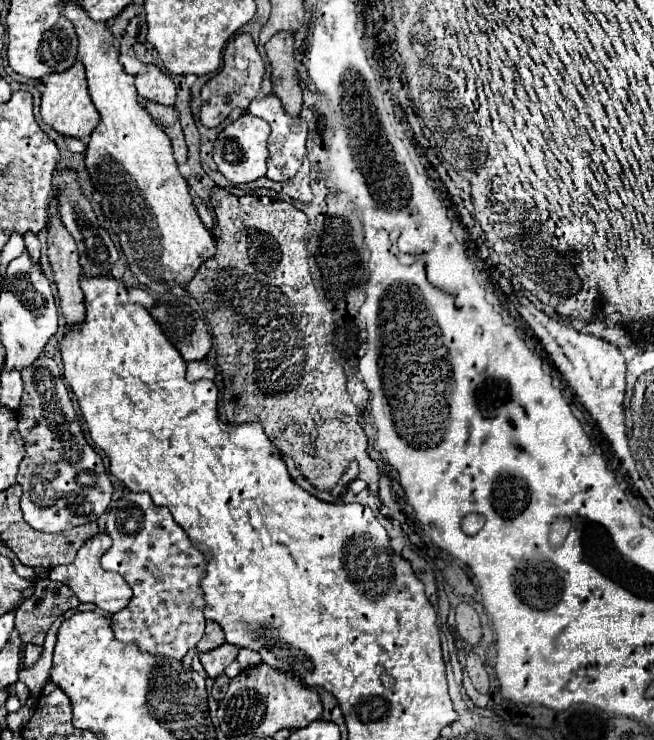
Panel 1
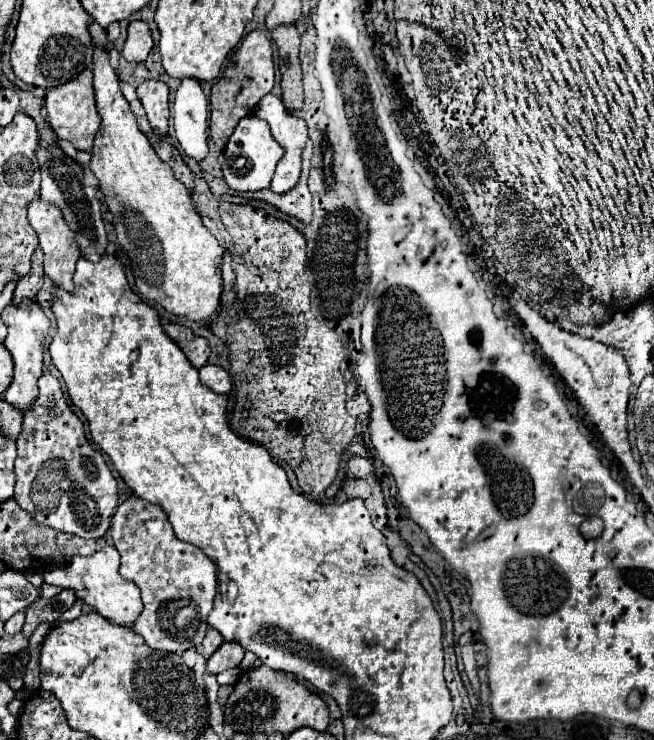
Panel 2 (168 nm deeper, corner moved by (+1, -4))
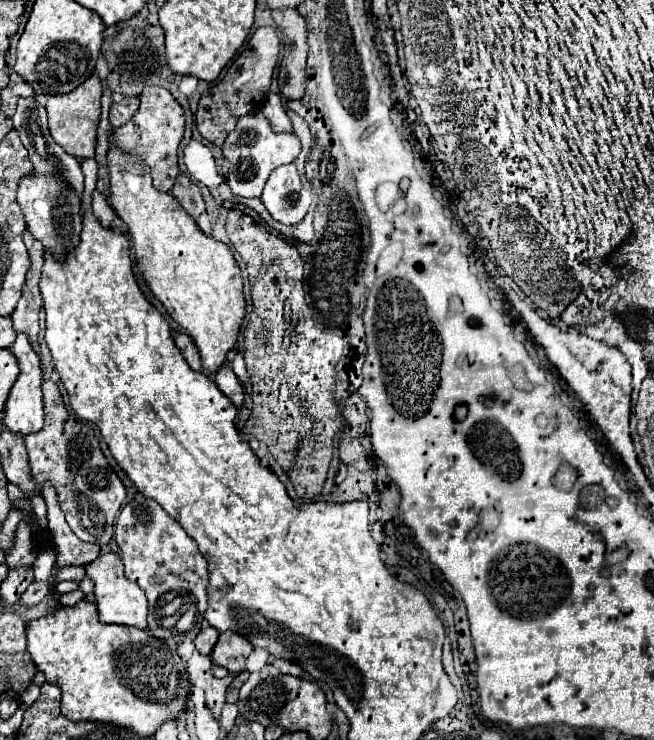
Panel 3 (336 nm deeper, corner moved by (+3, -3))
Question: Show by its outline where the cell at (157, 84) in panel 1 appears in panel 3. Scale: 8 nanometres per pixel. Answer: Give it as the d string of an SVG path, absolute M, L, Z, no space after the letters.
M144 87L136 115L124 127L114 129L110 133L108 143L114 143L126 155L132 155L132 157L140 159L144 165L148 165L154 187L158 191L170 193L174 187L174 181L180 173L178 147L180 147L182 137L184 137L184 111L182 111L180 103L164 87Z

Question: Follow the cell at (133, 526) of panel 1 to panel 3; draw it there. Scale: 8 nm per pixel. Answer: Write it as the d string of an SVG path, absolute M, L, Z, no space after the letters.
M136 495L120 511L116 525L118 555L124 561L126 577L136 581L148 597L148 631L168 643L182 643L186 637L196 639L202 629L208 603L208 569L206 559L188 533L154 501Z

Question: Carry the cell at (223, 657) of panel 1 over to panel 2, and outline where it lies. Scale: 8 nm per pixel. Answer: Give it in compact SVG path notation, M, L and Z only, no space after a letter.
M222 642L222 646L208 658L206 670L210 674L218 674L222 670L238 668L242 656L244 656L244 648L238 642Z

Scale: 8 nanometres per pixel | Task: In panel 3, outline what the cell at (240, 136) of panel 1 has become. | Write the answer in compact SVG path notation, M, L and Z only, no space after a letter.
M260 111L244 115L222 145L222 155L228 161L226 181L232 193L240 197L260 197L270 173L280 165L292 163L298 157L300 149L302 149L300 139L294 133L272 131L272 125Z

